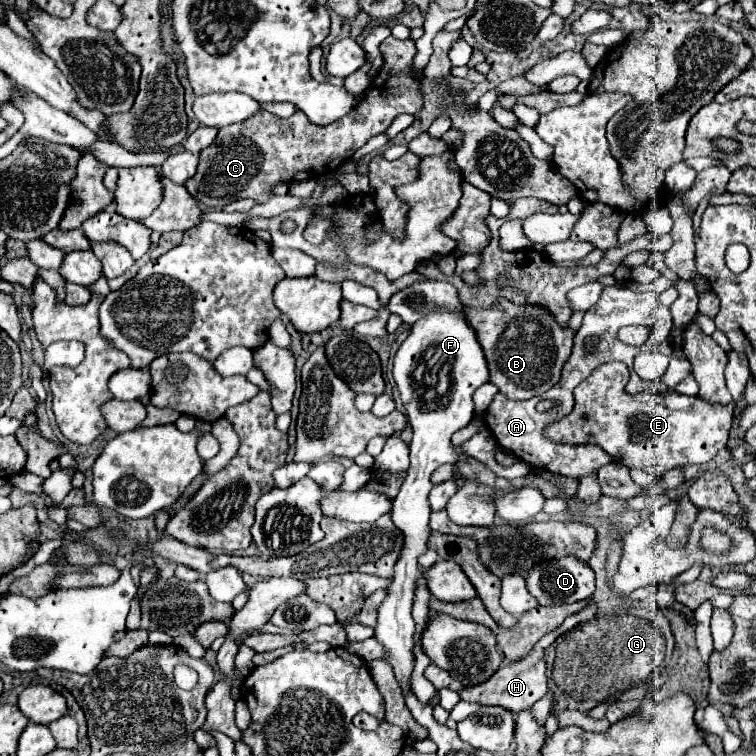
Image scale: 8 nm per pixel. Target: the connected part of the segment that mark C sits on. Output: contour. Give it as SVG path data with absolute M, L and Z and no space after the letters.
M389 36L381 42L379 52L383 56L383 66L353 112L341 118L341 124L311 124L301 110L287 120L261 110L249 120L225 126L219 130L217 140L201 152L197 172L185 184L189 194L207 208L221 208L245 198L263 204L273 198L275 184L317 178L323 174L323 168L325 174L333 174L353 156L353 152L357 152L373 136L385 132L395 116L417 114L417 110L423 108L423 80L413 68L413 58L417 54L415 42Z

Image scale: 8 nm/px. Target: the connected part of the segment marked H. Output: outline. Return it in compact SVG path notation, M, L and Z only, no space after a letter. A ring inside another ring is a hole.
M591 604L587 608L583 608L581 612L569 616L559 628L555 628L553 632L545 634L531 650L531 654L527 654L521 662L513 662L513 664L505 664L499 668L497 674L493 674L489 678L489 682L485 684L477 684L473 688L463 688L459 692L461 700L467 700L467 702L477 702L477 704L483 704L483 706L503 706L503 708L509 708L511 712L521 712L525 708L531 708L539 698L543 698L547 694L547 676L545 676L545 662L543 662L543 650L553 644L561 634L569 632L571 628L575 628L577 624L581 622L589 622L593 620L597 614L597 604Z

